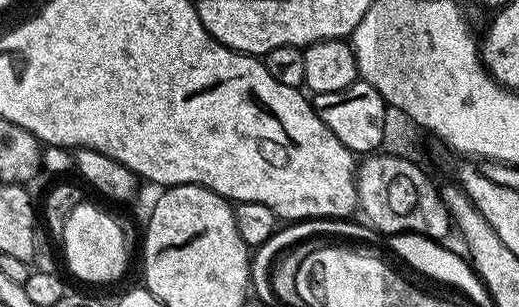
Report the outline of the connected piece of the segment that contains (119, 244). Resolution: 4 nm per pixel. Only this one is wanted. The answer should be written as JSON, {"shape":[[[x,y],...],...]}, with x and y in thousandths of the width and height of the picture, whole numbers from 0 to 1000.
{"shape":[[[162,661],[158,668],[150,668],[148,674],[141,674],[141,691],[135,694],[133,713],[125,713],[125,752],[121,756],[121,769],[118,775],[118,795],[121,795],[121,824],[118,811],[118,837],[125,853],[129,847],[129,876],[139,889],[141,899],[146,902],[152,915],[170,915],[175,928],[206,928],[212,915],[222,915],[229,899],[235,896],[237,886],[245,876],[245,772],[237,762],[237,746],[229,736],[229,720],[222,707],[212,707],[210,697],[204,694],[202,684],[197,681],[191,668],[173,668],[173,661]]]}

